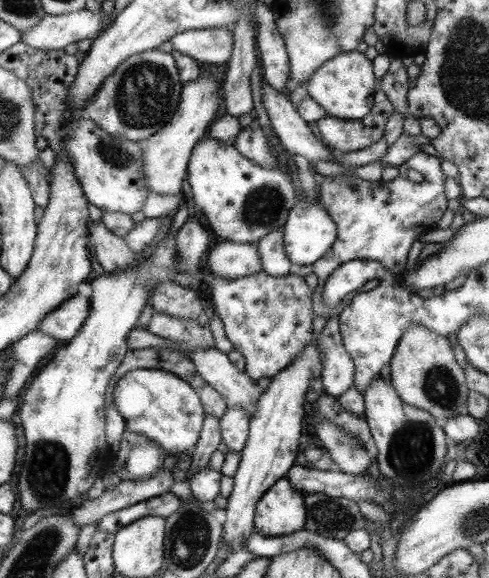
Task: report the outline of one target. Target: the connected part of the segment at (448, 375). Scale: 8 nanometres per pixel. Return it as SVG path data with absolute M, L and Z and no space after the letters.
M413 326L400 340L391 363L392 386L405 403L428 411L437 419L449 419L460 413L468 413L468 395L465 373L457 365L453 347L444 336L423 326Z

